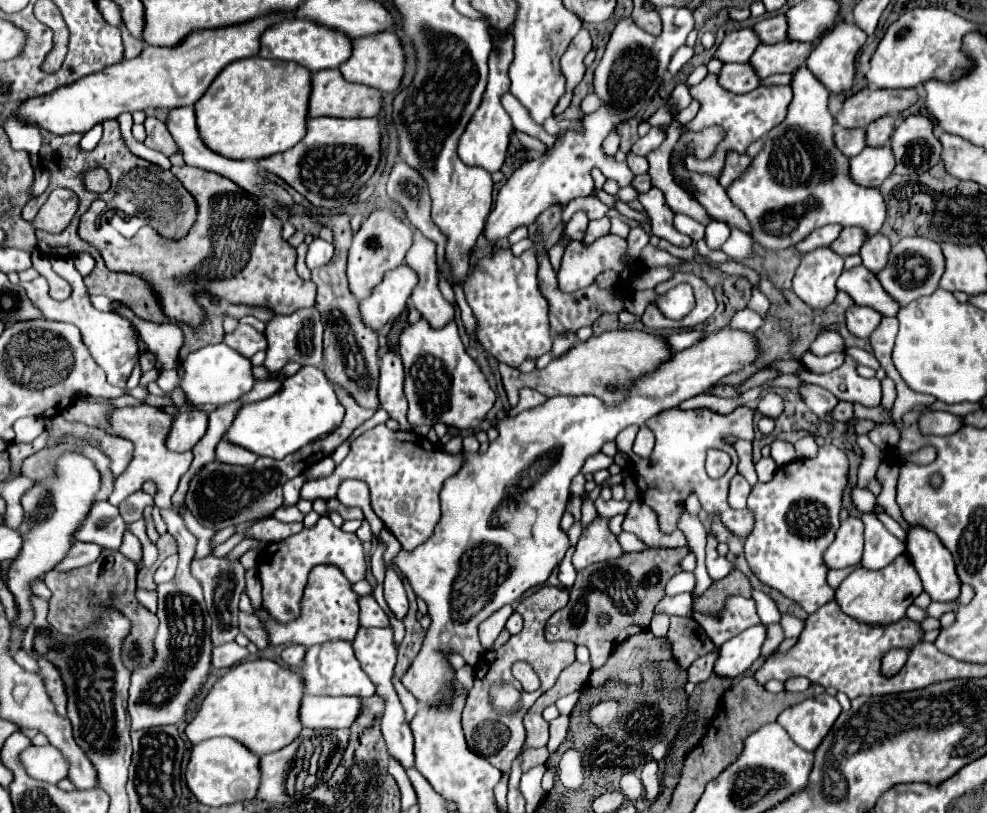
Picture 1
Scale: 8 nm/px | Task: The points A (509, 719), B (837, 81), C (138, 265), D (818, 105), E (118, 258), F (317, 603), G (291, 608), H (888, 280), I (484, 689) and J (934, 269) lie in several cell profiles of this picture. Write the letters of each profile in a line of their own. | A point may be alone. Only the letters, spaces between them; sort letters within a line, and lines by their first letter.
A I
B
C E
D
F
G
H J

